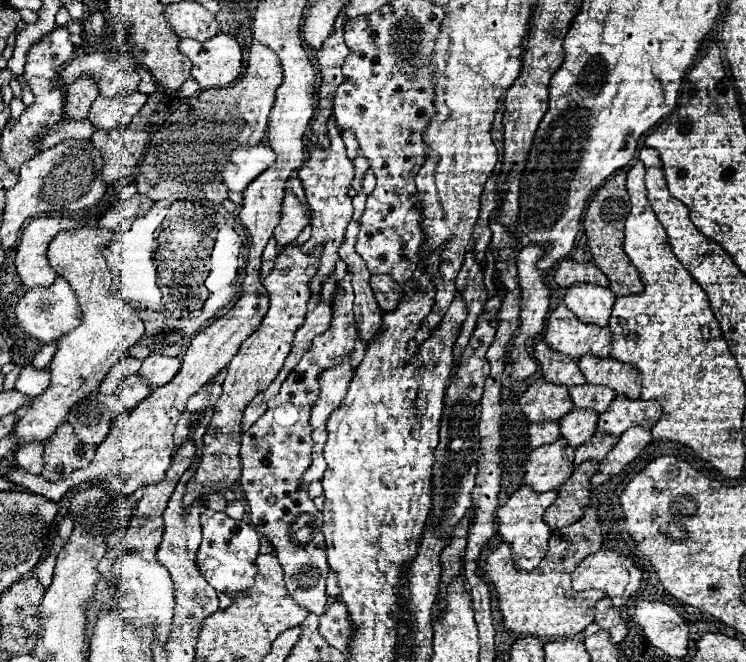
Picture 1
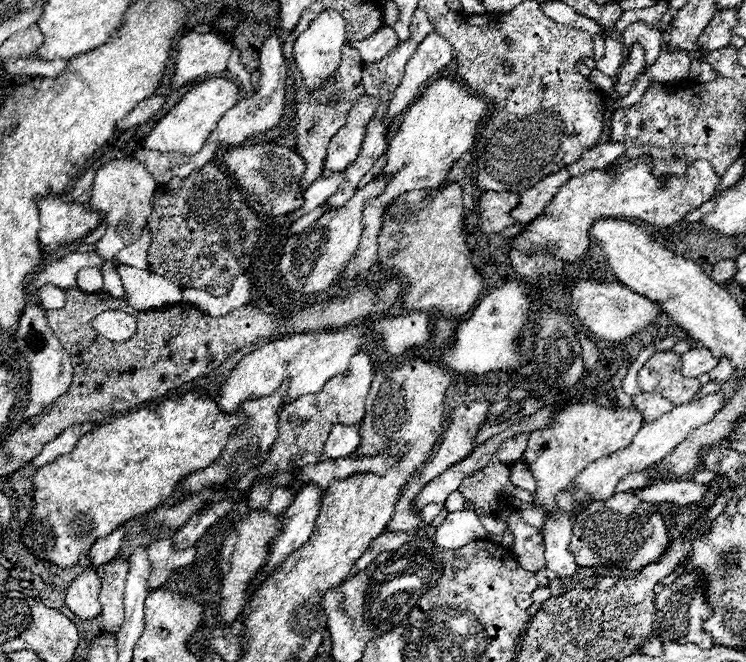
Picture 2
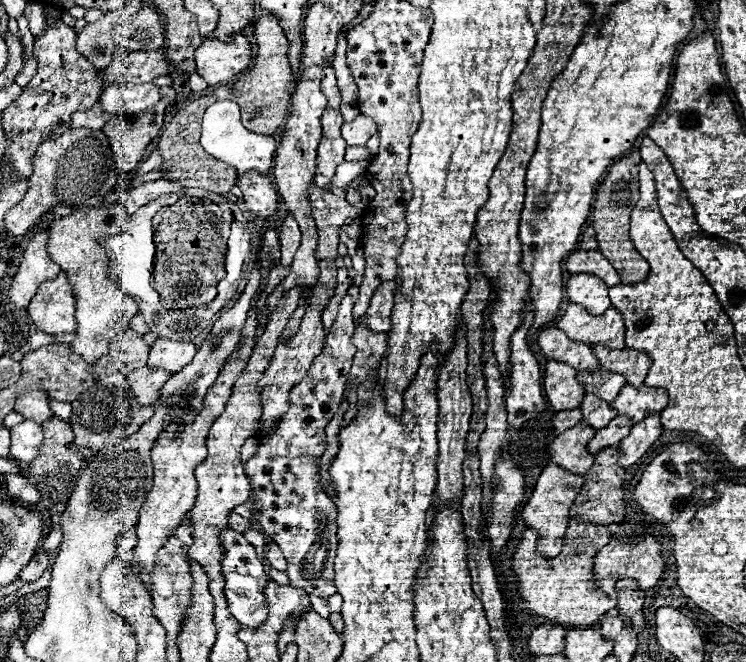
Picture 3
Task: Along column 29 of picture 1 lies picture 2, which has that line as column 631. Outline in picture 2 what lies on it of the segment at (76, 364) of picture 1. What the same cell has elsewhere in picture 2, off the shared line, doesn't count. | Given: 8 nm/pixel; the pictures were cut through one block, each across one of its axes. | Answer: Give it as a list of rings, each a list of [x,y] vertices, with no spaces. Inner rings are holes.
[[[594,402],[588,404],[570,404],[562,408],[554,416],[554,424],[544,430],[536,430],[528,438],[528,448],[524,450],[522,458],[532,472],[536,480],[536,494],[534,494],[534,506],[540,506],[546,516],[554,514],[558,510],[556,496],[558,492],[564,492],[574,486],[574,478],[592,462],[606,458],[618,450],[624,450],[630,446],[632,438],[642,428],[642,414],[640,410],[624,410],[622,406],[616,406],[614,410],[600,408]]]

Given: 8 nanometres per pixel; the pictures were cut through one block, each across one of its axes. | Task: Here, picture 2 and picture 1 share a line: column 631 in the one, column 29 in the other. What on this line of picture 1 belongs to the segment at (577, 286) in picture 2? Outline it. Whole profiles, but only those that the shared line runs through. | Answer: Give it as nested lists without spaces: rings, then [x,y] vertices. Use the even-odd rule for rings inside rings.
[[[56,278],[56,282],[48,288],[42,288],[42,286],[36,286],[32,290],[28,290],[16,304],[16,318],[18,322],[22,324],[24,332],[40,342],[54,342],[58,340],[62,334],[74,330],[78,324],[80,324],[80,306],[76,302],[76,296],[72,292],[72,288],[68,286],[68,282],[64,278]]]

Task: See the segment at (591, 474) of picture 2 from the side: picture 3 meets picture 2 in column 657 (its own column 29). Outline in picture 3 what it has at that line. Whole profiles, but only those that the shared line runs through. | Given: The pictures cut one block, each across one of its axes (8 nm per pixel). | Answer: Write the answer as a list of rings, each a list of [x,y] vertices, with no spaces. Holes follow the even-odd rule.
[[[24,420],[22,424],[10,428],[10,432],[12,432],[10,456],[14,460],[32,462],[42,446],[42,426],[32,420]]]

